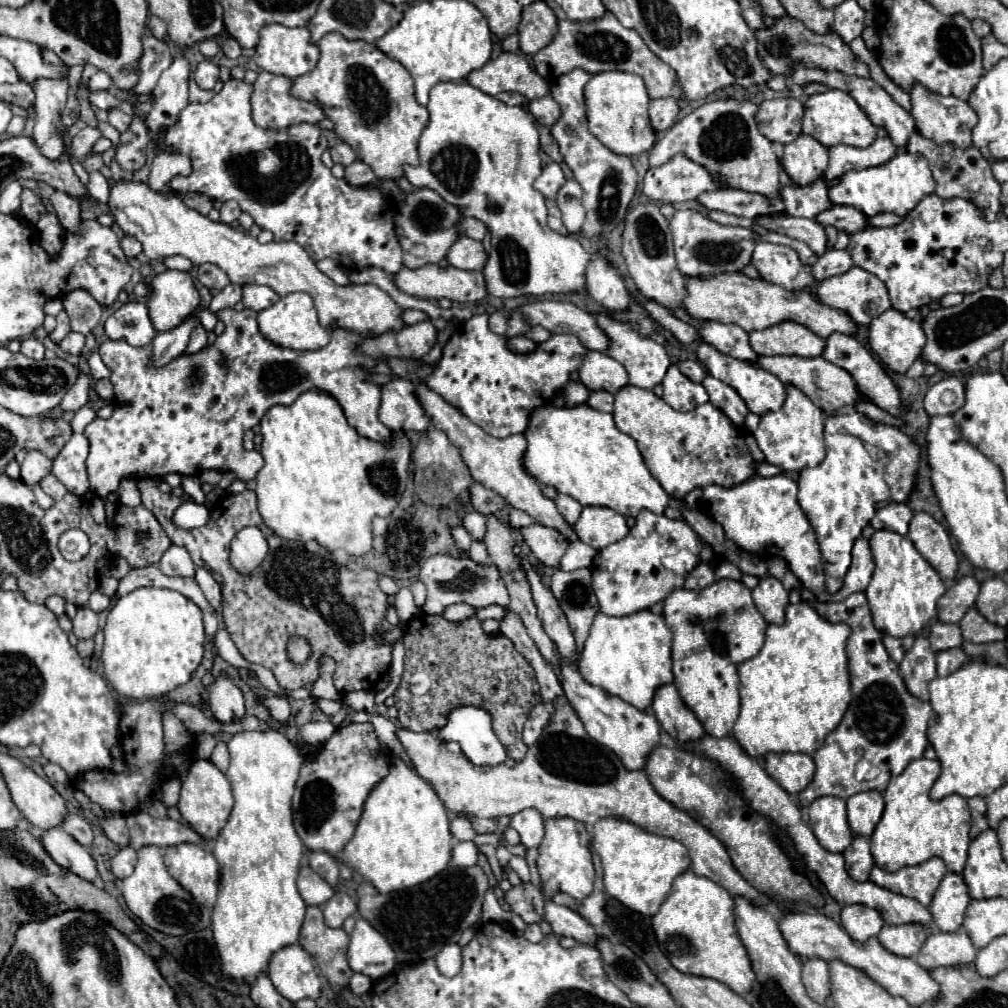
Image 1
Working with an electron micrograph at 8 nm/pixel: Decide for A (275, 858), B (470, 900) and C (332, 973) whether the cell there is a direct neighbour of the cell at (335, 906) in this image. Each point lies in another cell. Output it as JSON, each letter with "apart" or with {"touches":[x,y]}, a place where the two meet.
{"A":"apart","B":{"touches":[356,906]},"C":{"touches":[325,921]}}

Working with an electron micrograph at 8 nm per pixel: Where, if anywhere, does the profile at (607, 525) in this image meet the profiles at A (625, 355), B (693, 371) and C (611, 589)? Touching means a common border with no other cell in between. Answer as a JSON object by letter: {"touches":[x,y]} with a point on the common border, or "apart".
{"A":"apart","B":"apart","C":{"touches":[614,542]}}

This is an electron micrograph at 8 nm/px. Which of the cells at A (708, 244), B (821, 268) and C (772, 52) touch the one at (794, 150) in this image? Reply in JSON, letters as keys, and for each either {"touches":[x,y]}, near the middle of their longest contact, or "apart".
{"A":"apart","B":"apart","C":"apart"}

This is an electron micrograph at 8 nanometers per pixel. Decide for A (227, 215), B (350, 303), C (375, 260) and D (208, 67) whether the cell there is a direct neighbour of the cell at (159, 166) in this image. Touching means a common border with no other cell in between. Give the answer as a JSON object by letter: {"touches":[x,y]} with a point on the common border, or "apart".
{"A":"apart","B":{"touches":[152,188]},"C":{"touches":[178,174]},"D":"apart"}

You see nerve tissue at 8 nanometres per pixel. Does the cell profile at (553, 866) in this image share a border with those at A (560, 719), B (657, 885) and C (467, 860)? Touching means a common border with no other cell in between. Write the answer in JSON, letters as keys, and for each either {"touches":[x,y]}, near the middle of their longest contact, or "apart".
{"A":{"touches":[569,818]},"B":{"touches":[590,841]},"C":"apart"}

